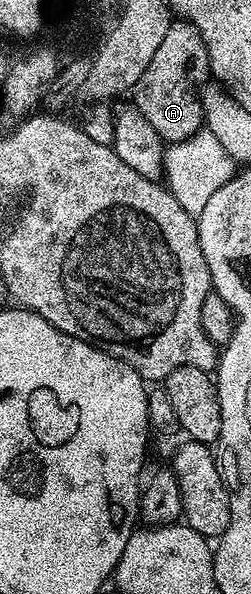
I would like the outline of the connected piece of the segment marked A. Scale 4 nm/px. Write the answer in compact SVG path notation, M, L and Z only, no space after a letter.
M183 20L173 21L162 44L154 51L154 60L130 92L131 101L150 120L154 132L164 144L181 142L205 129L204 105L198 91L209 81L208 53L202 36Z

